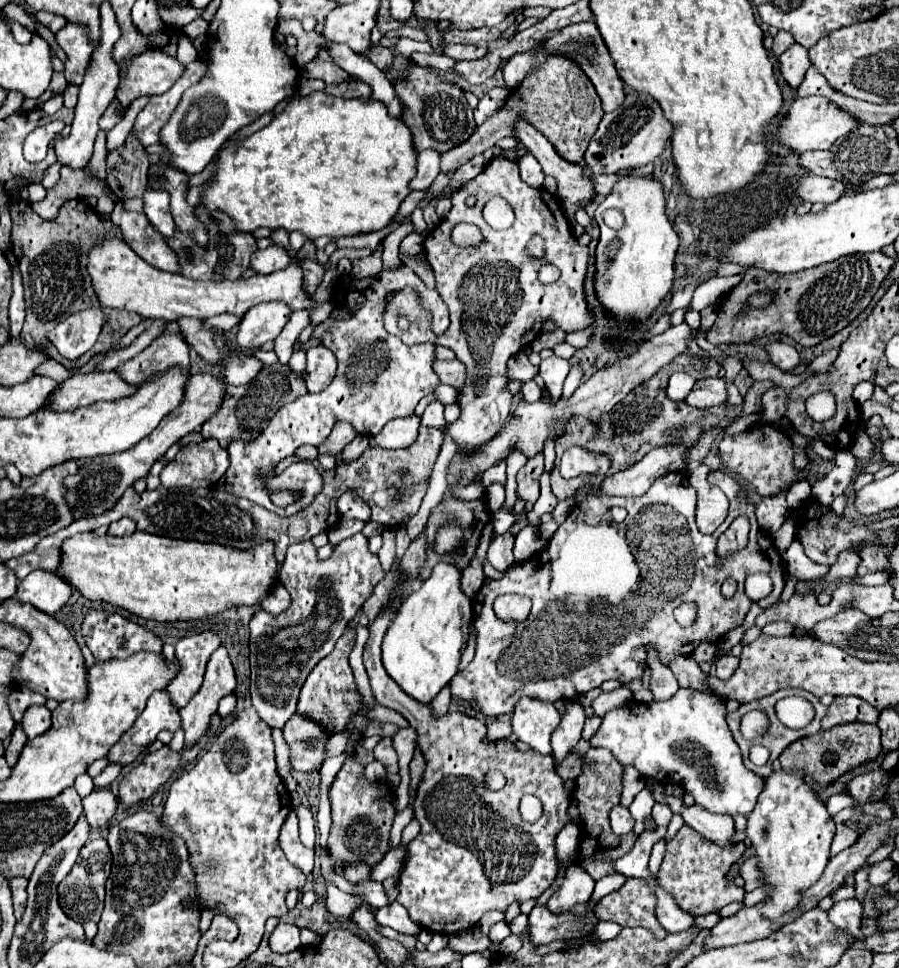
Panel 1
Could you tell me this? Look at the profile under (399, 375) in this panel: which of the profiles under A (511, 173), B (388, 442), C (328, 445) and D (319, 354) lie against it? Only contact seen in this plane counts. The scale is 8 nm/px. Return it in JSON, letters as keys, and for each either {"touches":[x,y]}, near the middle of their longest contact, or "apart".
{"A":{"touches":[447,310]},"B":{"touches":[390,421]},"C":{"touches":[335,423]},"D":{"touches":[335,373]}}

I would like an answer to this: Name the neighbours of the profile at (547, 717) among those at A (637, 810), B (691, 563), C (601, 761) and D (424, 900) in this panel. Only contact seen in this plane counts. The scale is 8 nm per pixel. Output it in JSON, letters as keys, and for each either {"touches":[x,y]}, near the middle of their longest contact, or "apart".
{"A":"apart","B":{"touches":[534,697]},"C":"apart","D":{"touches":[540,752]}}

